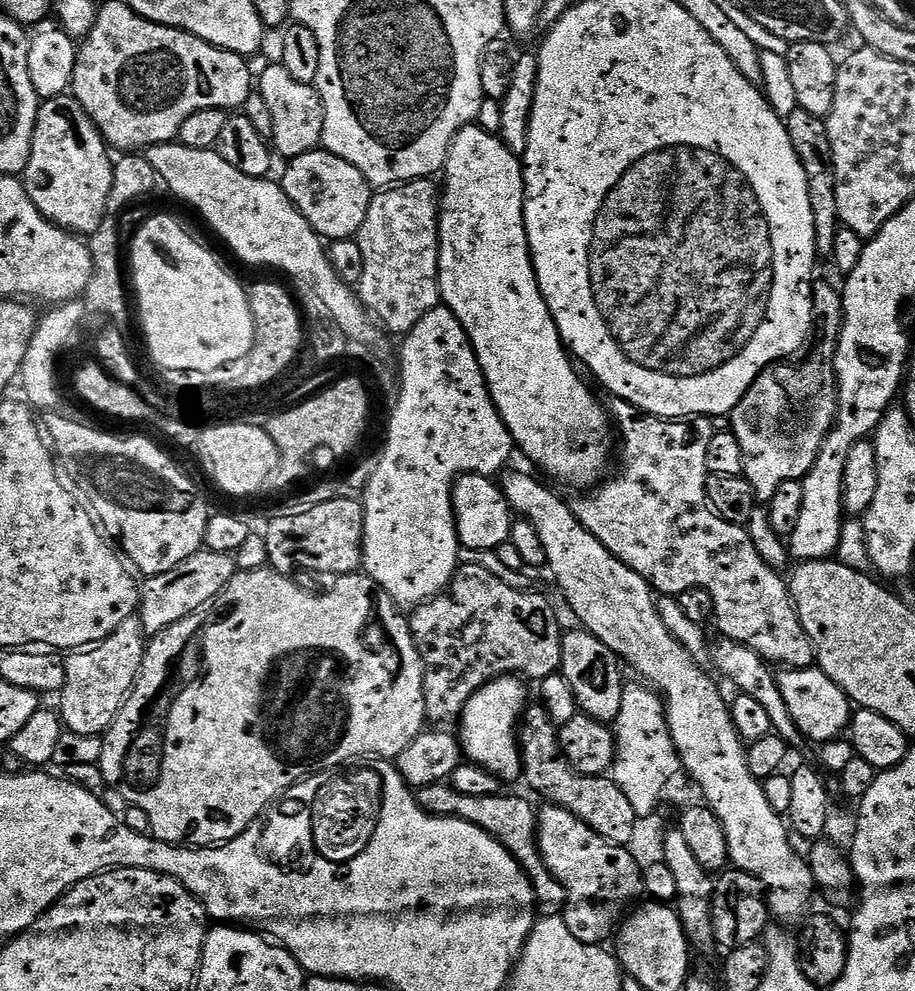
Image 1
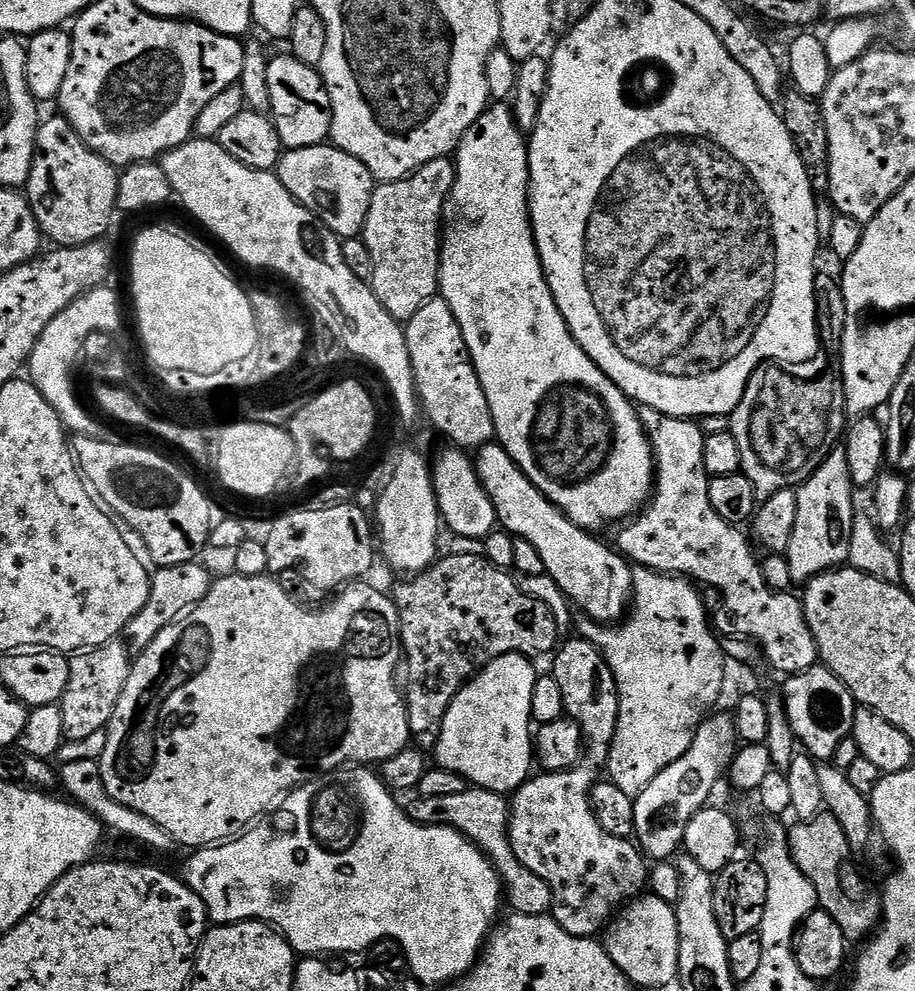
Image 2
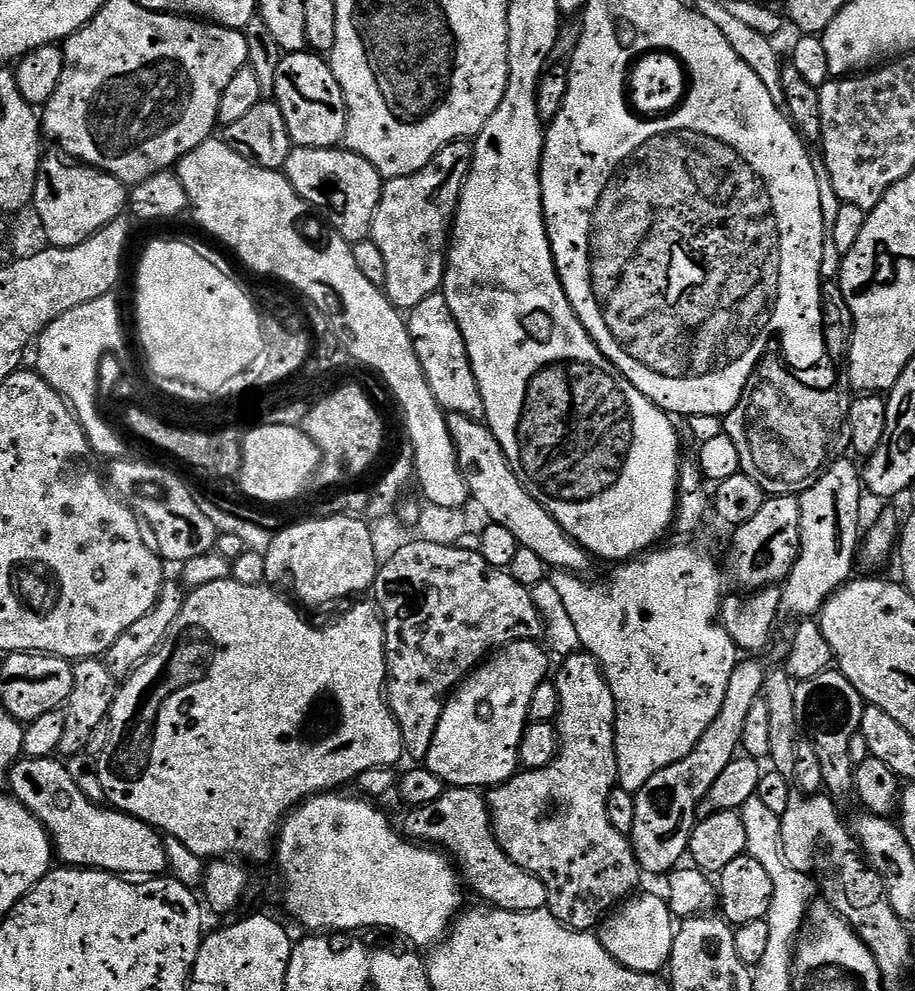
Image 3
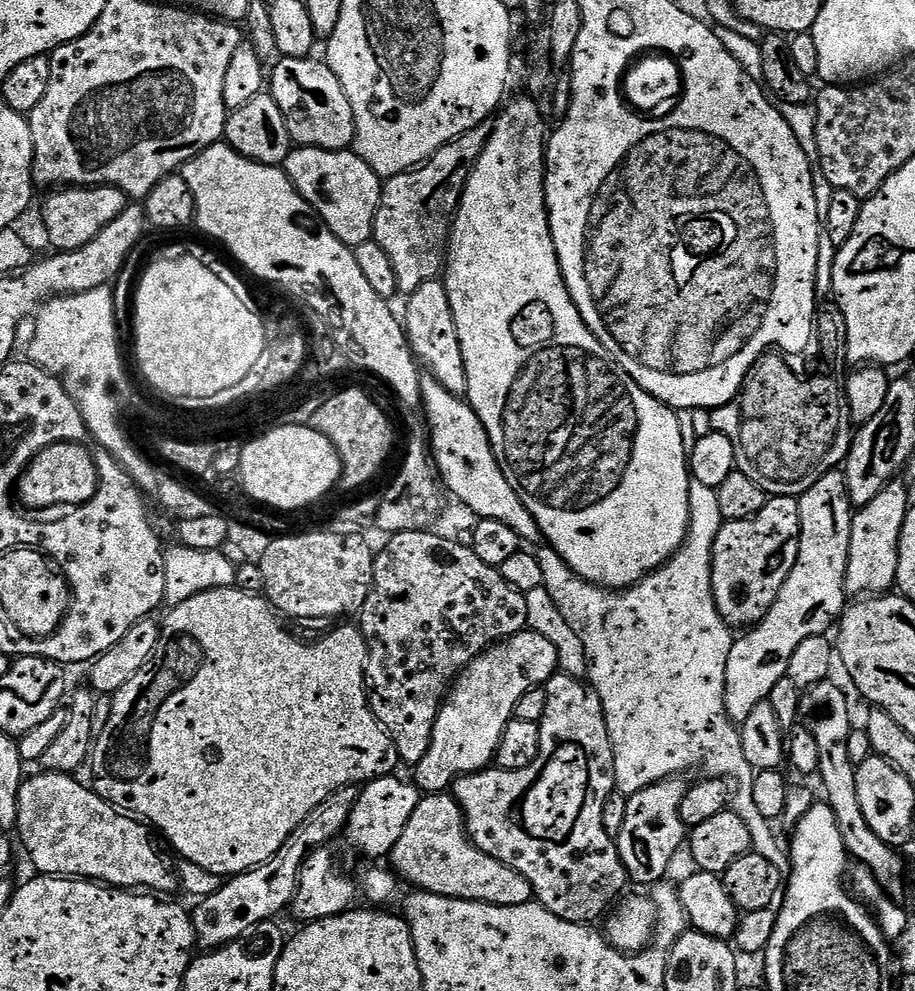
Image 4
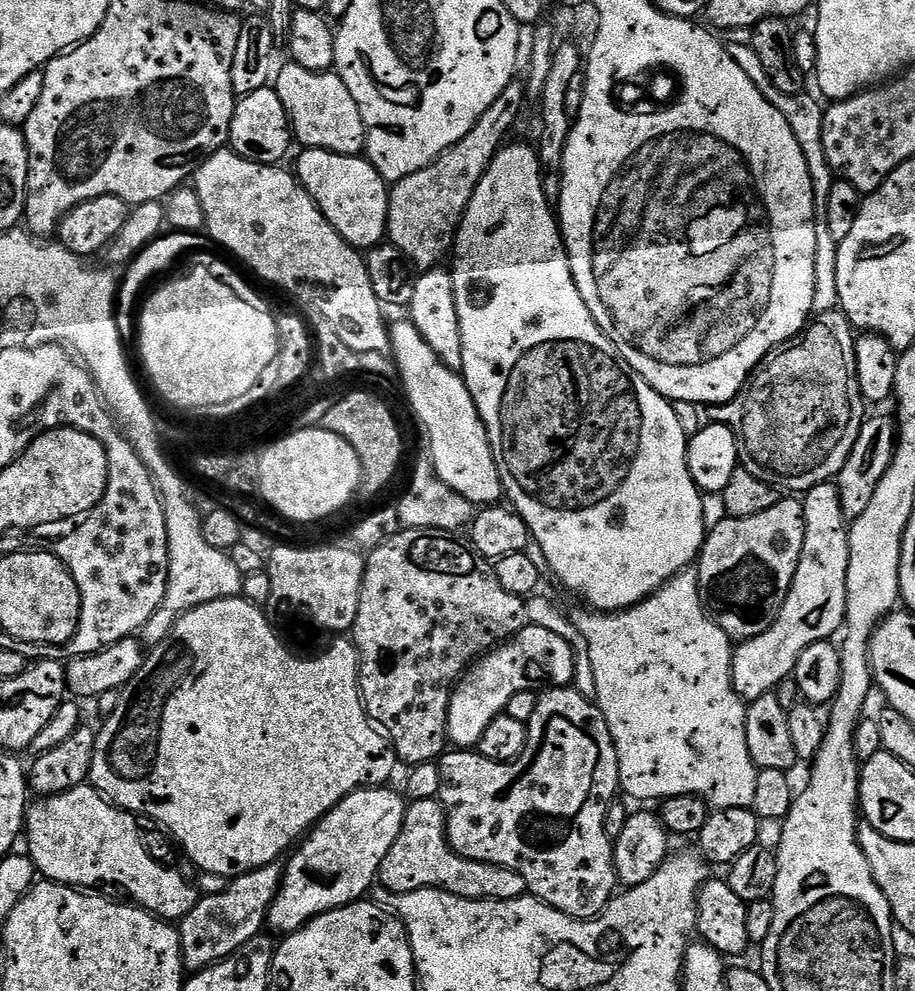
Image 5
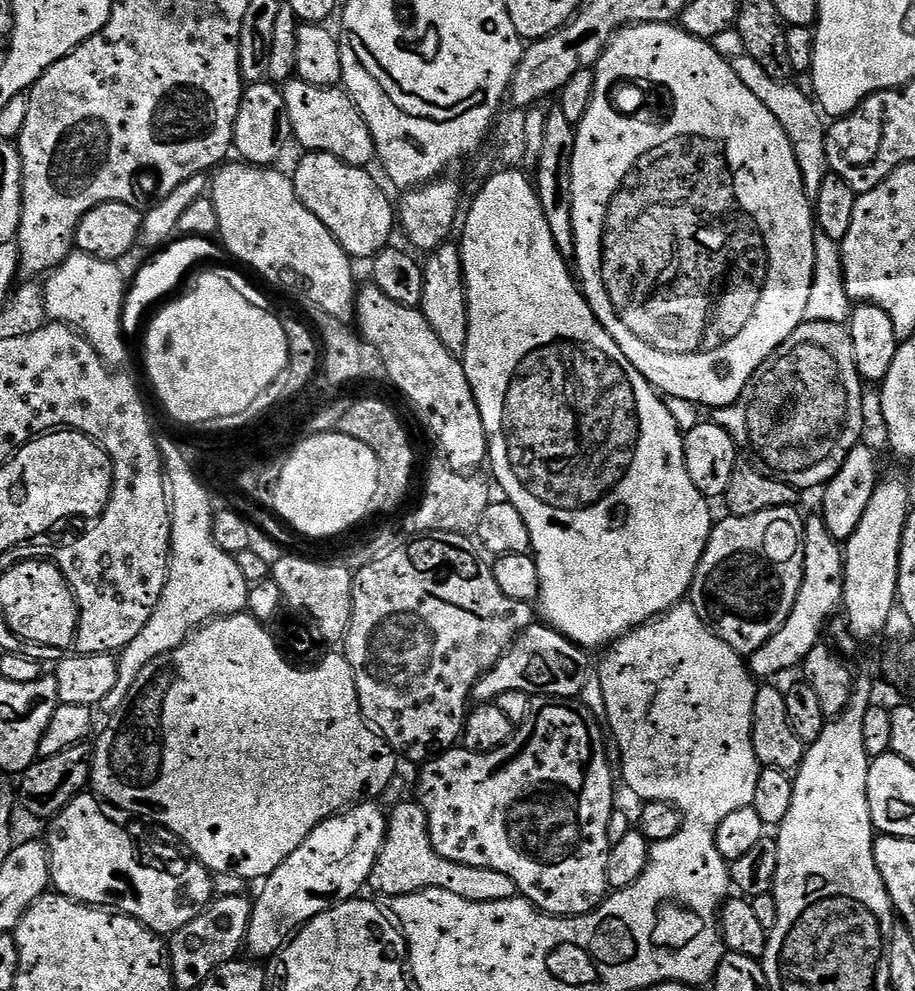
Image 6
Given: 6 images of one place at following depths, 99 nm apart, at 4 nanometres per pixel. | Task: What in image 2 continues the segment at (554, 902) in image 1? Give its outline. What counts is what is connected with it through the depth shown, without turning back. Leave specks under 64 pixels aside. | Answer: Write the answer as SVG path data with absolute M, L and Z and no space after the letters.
M469 786L462 794L417 795L415 799L406 804L408 817L419 824L437 824L443 828L453 828L454 831L461 832L471 844L475 844L500 875L507 903L508 900L512 903L513 913L521 916L546 916L551 913L553 906L550 886L546 886L546 882L542 882L542 878L538 878L534 870L526 870L518 854L514 854L512 840L508 837L510 800L507 795Z

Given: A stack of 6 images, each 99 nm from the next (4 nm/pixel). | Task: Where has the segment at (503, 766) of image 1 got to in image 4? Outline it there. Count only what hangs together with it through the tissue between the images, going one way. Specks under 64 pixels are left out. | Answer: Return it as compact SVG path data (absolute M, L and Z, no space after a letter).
M529 630L501 640L485 650L481 656L475 656L456 677L443 706L440 707L432 735L432 745L430 750L426 750L426 758L422 758L422 762L414 766L414 783L421 793L447 793L461 776L469 776L471 772L481 772L489 767L495 761L506 726L516 715L518 698L522 698L526 690L547 685L548 679L557 675L558 662L559 654L553 642Z

